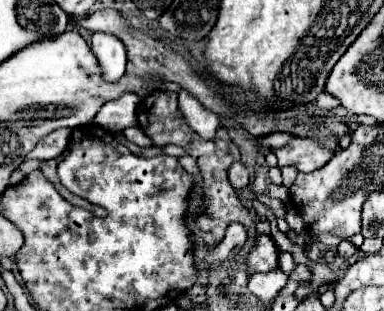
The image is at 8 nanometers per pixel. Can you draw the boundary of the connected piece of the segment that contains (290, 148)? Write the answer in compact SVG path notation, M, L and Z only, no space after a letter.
M334 136L318 142L318 140L310 140L310 138L296 138L290 144L286 144L284 148L274 150L276 158L278 158L278 166L294 166L300 172L312 172L316 168L322 168L336 152L338 144L334 140Z

